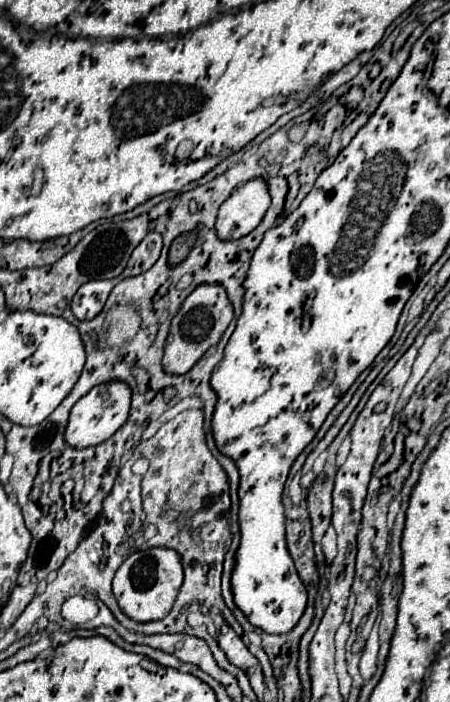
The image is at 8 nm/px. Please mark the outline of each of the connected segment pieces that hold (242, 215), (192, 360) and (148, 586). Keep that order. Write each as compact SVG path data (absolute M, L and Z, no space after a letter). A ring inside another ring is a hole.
M254 178L236 188L234 194L220 206L216 232L220 240L238 240L248 236L270 208L268 186L262 178Z
M200 284L182 304L178 314L172 320L170 334L164 346L162 366L168 374L186 374L212 346L216 346L232 322L234 312L226 296L226 290L220 284Z
M148 548L142 552L130 554L114 576L114 596L120 604L120 610L136 622L154 622L164 618L178 596L182 586L182 562L178 552L170 548Z

